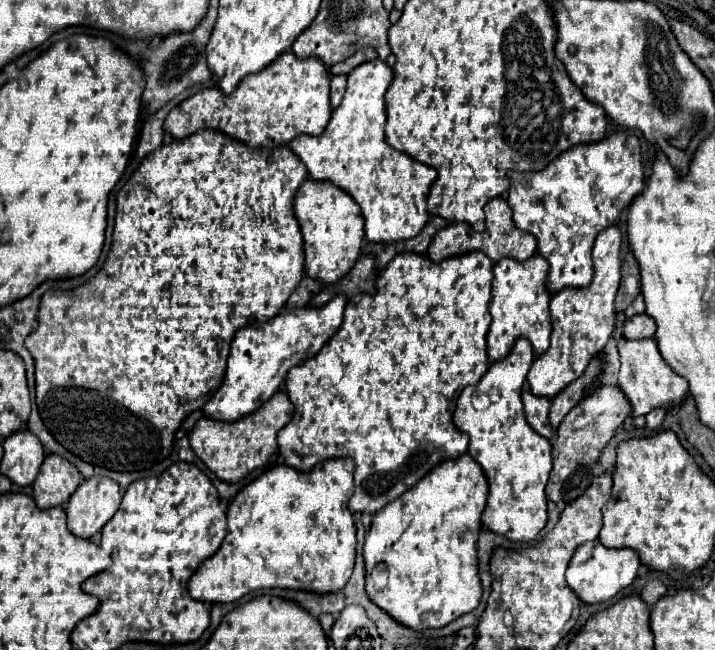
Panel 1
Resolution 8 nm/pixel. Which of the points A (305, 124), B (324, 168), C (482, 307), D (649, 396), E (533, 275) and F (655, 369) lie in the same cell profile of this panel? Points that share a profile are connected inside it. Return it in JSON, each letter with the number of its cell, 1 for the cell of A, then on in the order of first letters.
{"A":1,"B":2,"C":3,"D":4,"E":5,"F":4}

